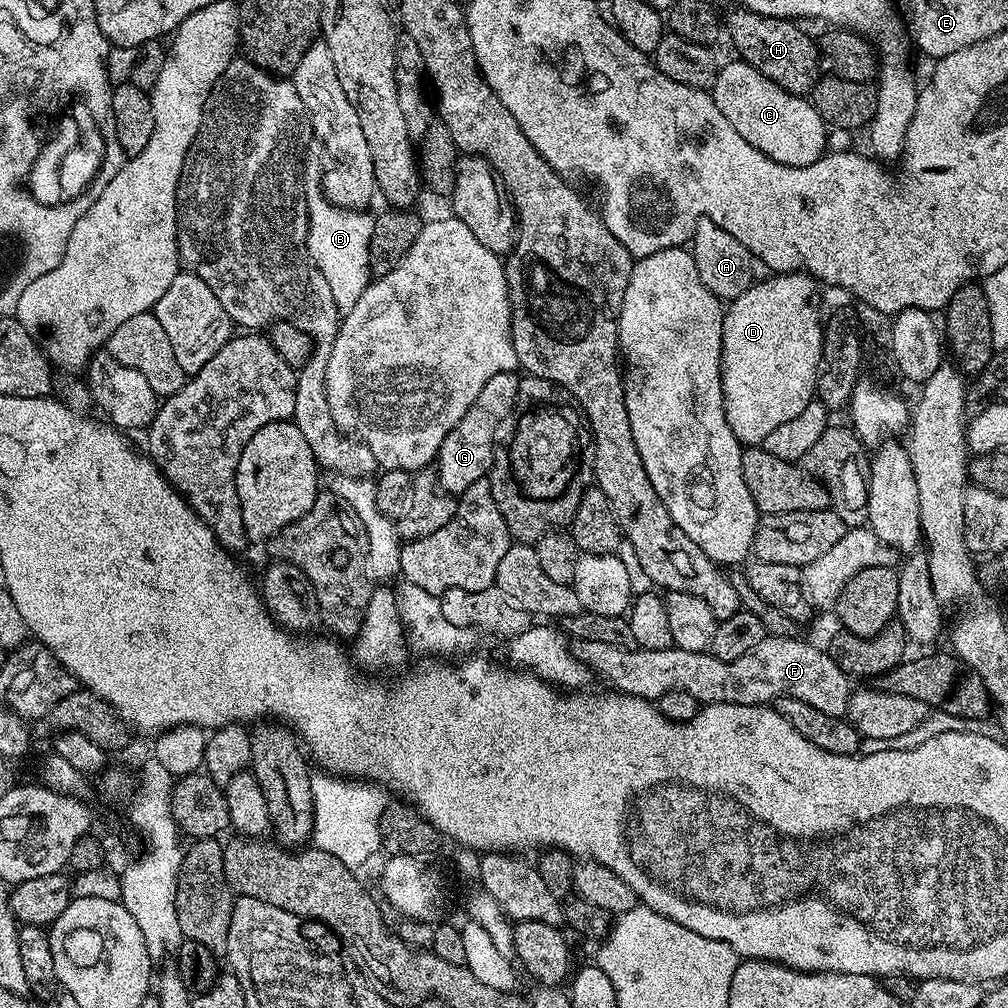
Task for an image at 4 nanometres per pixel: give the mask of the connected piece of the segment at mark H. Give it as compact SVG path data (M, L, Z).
M742 7L735 11L729 14L728 20L726 16L726 32L732 35L732 44L740 51L737 52L739 59L754 66L754 70L770 78L770 82L782 86L782 90L807 97L822 75L822 57L817 41L813 37L811 40L797 21L763 16Z

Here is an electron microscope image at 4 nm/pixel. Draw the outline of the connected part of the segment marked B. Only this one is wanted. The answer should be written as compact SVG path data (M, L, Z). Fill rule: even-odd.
M316 158L308 160L310 174L307 175L304 197L312 213L312 224L308 226L308 257L318 266L322 278L330 286L330 294L334 294L334 306L338 306L341 314L354 310L358 298L367 290L370 283L370 238L372 237L373 217L364 210L340 208L332 204L324 196L322 183L322 164Z

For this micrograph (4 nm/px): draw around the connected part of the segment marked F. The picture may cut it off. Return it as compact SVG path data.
M767 636L752 651L742 655L738 660L724 662L711 652L682 650L675 646L670 648L619 648L609 646L606 642L586 642L572 640L570 647L573 656L584 663L589 673L598 672L615 691L625 696L637 696L643 700L656 702L662 694L674 689L682 690L694 697L701 705L706 704L770 704L784 697L796 698L815 709L829 714L830 717L844 718L849 708L852 693L850 678L834 662L829 651L800 640L799 637Z

